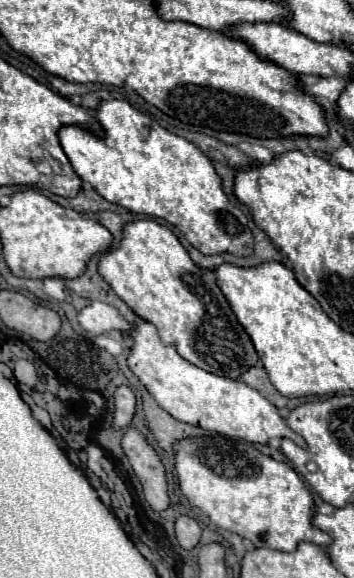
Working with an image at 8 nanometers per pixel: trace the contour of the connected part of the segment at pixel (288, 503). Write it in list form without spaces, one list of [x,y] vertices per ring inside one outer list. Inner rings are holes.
[[[218,433],[182,437],[176,445],[174,467],[182,495],[220,529],[238,533],[256,547],[276,551],[294,551],[300,541],[330,545],[330,535],[312,525],[312,495],[290,465],[260,453],[250,443]]]

